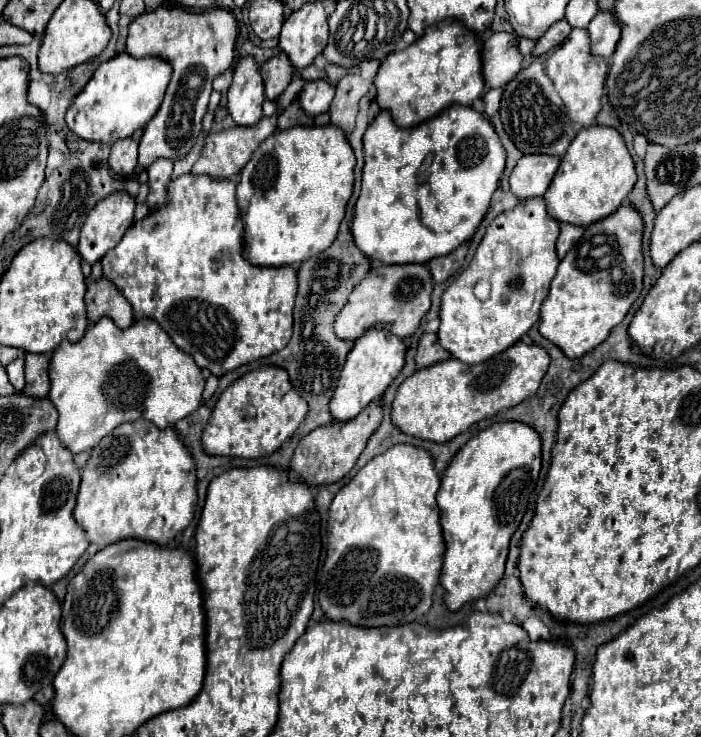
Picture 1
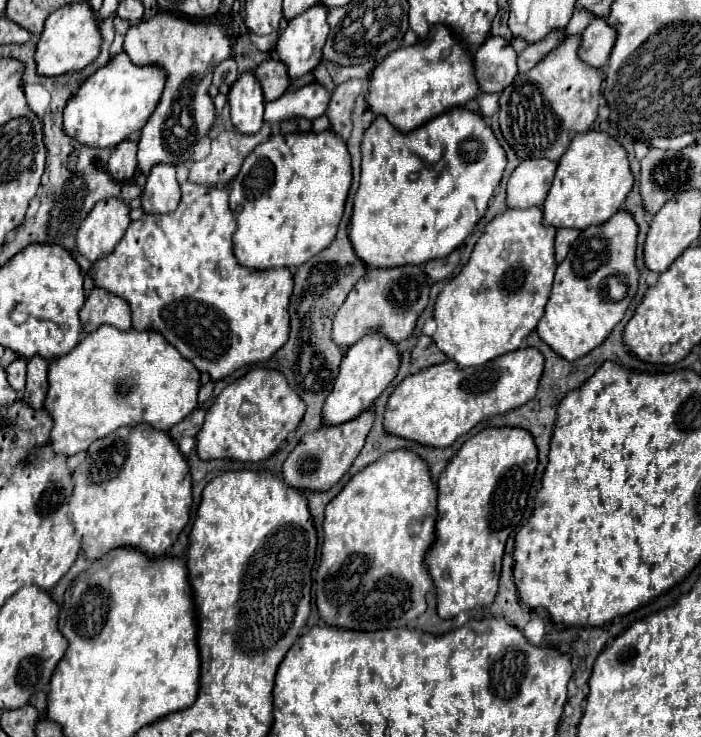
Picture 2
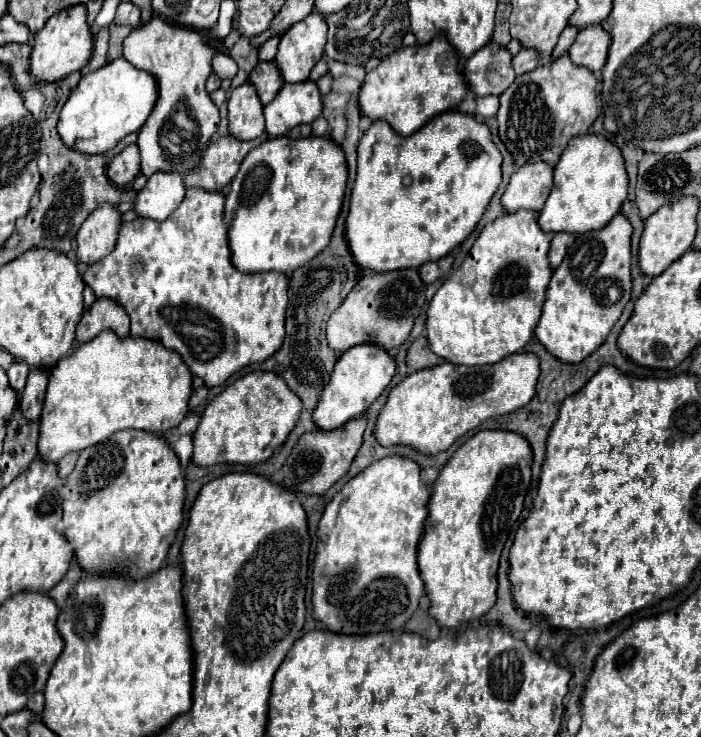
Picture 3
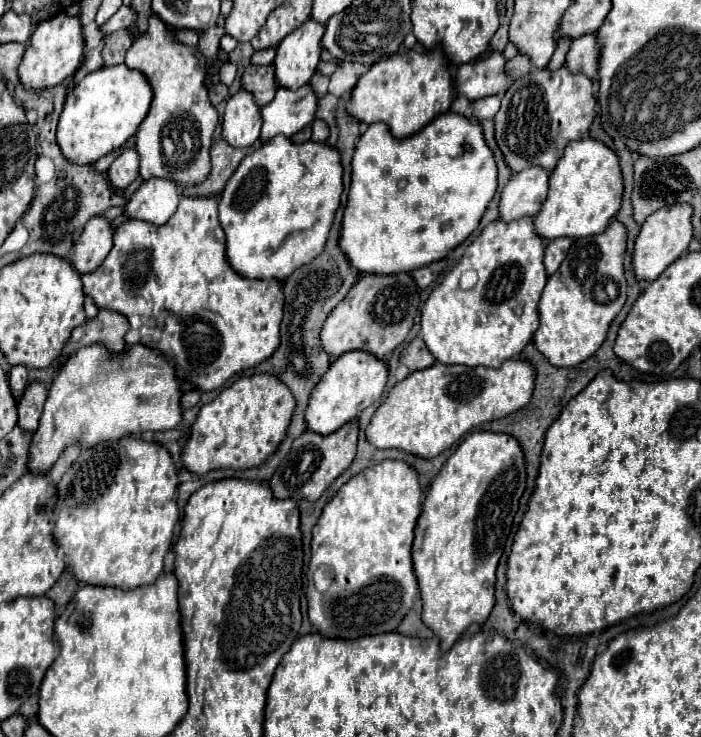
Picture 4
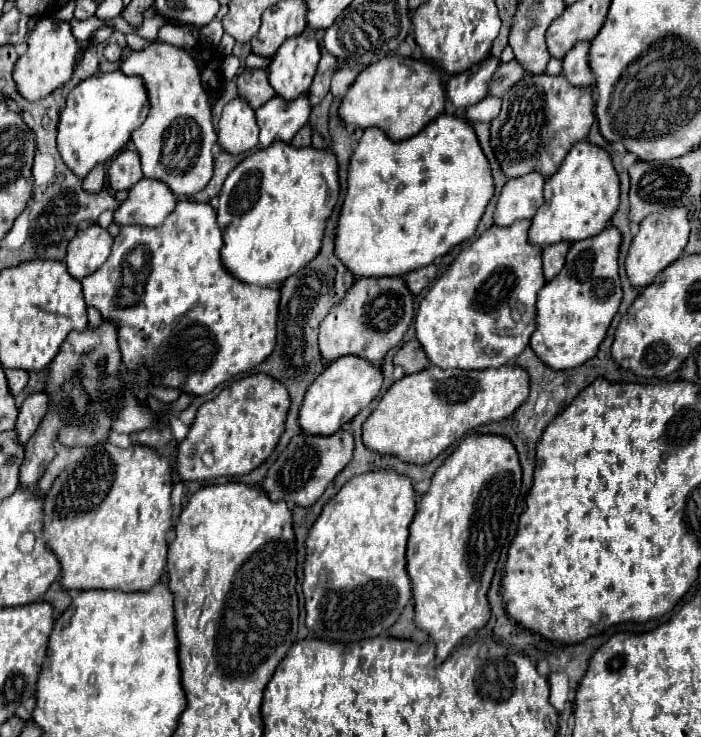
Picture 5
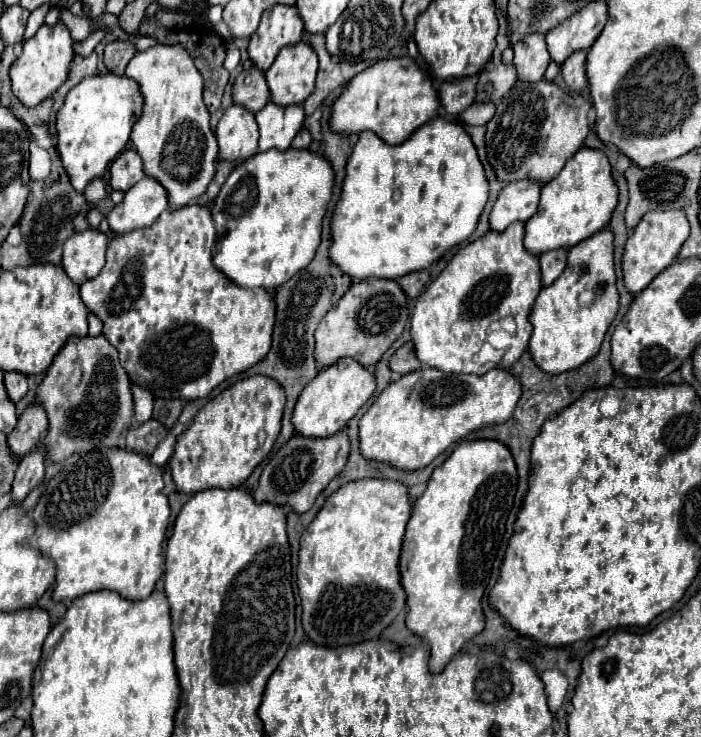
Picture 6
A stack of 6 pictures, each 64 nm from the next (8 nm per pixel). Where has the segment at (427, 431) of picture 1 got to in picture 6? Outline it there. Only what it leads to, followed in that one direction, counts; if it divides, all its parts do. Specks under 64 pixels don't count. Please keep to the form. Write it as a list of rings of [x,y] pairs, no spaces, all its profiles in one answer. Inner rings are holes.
[[[494,368],[482,376],[416,370],[392,382],[360,420],[360,452],[368,460],[382,460],[396,468],[428,466],[450,444],[468,432],[508,420],[520,400],[520,384],[510,370]]]

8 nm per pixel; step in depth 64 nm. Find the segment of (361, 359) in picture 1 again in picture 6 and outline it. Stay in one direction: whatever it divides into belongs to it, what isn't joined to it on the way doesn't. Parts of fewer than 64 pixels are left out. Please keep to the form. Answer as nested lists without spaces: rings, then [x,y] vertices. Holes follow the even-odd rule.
[[[338,360],[332,364],[332,368],[324,368],[318,372],[318,376],[308,382],[304,392],[300,394],[292,424],[298,434],[312,436],[312,438],[326,438],[344,428],[348,420],[372,398],[376,390],[376,376],[368,368],[360,368],[356,360]]]

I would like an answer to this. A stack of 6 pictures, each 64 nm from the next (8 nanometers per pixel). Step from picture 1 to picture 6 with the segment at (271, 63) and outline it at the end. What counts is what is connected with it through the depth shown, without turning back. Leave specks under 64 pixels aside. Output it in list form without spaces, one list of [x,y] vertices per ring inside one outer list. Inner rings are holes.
[[[258,68],[242,70],[238,74],[238,82],[234,80],[234,102],[248,108],[250,112],[258,112],[270,100],[268,84],[264,72]]]

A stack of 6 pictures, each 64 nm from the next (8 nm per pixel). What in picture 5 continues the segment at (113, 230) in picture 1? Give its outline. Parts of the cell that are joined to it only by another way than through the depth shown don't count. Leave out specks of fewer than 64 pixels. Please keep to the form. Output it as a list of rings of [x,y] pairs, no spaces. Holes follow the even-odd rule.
[[[100,224],[88,226],[84,232],[76,234],[68,244],[66,254],[68,272],[76,280],[82,280],[84,276],[96,272],[106,262],[106,258],[110,256],[110,248],[112,248],[110,232]]]

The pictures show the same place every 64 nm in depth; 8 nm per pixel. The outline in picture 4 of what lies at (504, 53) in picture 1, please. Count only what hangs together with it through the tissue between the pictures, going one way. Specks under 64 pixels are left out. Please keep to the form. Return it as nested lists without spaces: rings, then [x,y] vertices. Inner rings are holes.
[[[488,50],[484,56],[478,56],[468,64],[460,64],[454,72],[458,96],[468,96],[470,100],[502,94],[510,82],[512,78],[508,78],[506,72],[506,58],[496,50]]]

